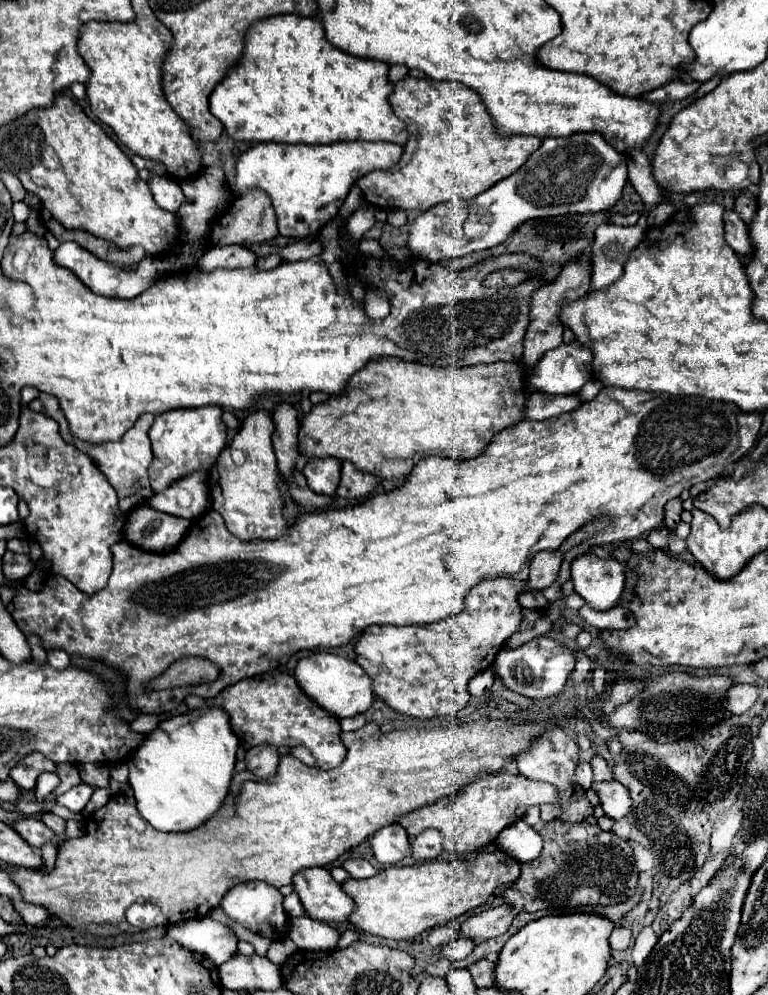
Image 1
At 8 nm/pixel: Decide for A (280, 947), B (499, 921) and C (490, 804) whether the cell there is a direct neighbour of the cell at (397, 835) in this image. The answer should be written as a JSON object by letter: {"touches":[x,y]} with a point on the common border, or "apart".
{"A":"apart","B":"apart","C":{"touches":[405,829]}}

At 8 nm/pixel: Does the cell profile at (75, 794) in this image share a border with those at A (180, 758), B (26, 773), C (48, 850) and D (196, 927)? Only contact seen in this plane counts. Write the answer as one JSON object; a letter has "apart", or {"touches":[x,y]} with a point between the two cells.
{"A":"apart","B":"apart","C":"apart","D":"apart"}

